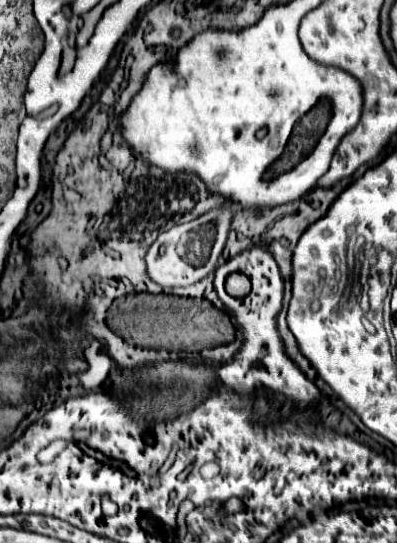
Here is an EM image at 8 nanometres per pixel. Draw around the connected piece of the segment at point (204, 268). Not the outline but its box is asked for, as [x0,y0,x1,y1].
[146,204,232,288]

